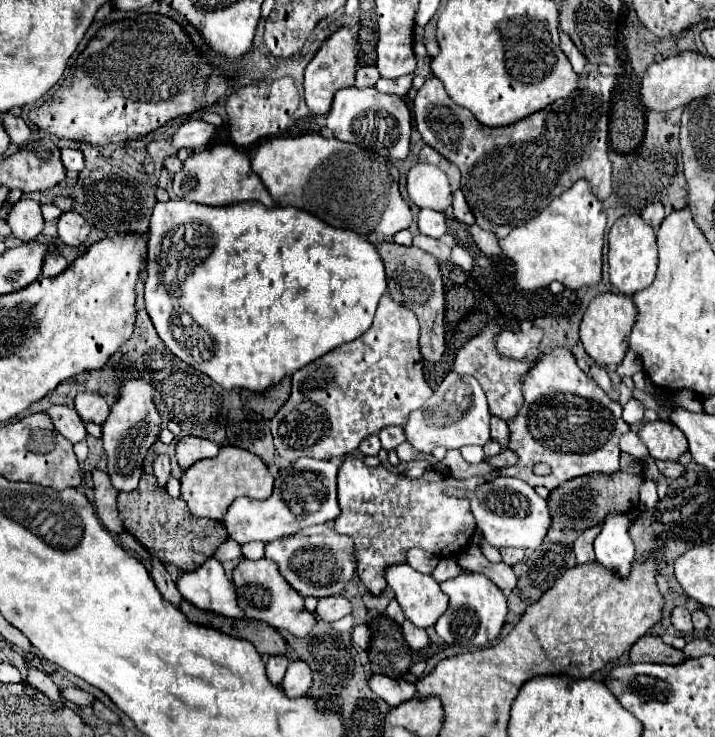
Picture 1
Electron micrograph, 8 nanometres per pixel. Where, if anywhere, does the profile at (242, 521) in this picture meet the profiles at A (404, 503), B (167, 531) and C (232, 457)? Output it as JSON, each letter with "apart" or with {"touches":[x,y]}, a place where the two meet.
{"A":{"touches":[336,492]},"B":{"touches":[224,528]},"C":{"touches":[250,497]}}

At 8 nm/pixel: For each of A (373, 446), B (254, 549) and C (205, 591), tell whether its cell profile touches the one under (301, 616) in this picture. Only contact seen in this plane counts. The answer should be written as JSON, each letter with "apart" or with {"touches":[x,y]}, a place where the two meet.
{"A":"apart","B":{"touches":[252,559]},"C":{"touches":[236,596]}}

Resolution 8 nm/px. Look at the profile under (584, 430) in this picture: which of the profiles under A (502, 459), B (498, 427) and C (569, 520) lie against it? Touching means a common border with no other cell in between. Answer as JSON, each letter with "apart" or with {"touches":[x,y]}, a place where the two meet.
{"A":{"touches":[514,454]},"B":{"touches":[508,433]},"C":{"touches":[591,473]}}

